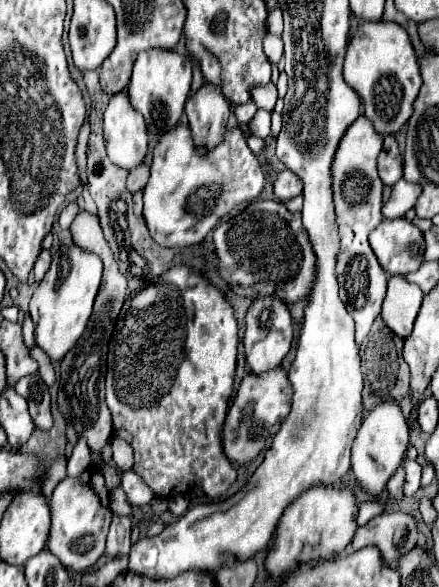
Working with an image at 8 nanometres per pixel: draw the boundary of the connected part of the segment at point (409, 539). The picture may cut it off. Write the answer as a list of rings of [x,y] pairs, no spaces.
[[[383,511],[375,515],[367,525],[357,529],[351,541],[351,549],[359,551],[367,545],[375,545],[381,553],[381,559],[389,567],[395,567],[393,563],[397,563],[401,555],[413,549],[417,539],[417,523],[411,515],[399,511]]]

